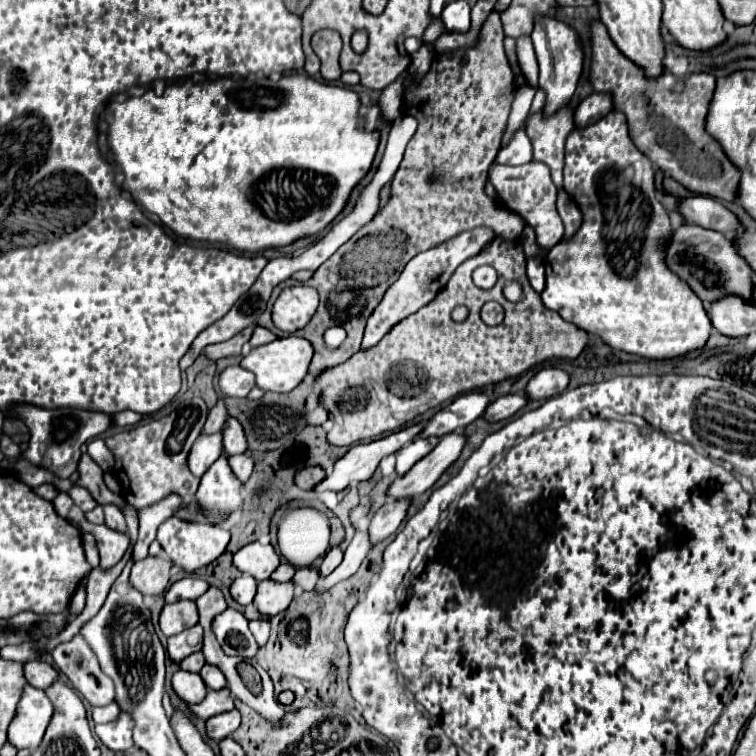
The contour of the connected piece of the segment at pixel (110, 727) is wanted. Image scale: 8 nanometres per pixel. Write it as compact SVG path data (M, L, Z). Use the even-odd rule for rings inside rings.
M121 713L113 723L95 725L95 733L111 751L127 751L133 747L133 719L127 713Z

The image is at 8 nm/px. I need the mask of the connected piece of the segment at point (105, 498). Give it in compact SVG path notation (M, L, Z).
M83 455L79 461L79 481L77 483L87 487L99 505L111 503L111 505L117 505L119 509L123 509L123 505L127 505L125 497L107 489L105 481L103 481L101 467L89 455Z

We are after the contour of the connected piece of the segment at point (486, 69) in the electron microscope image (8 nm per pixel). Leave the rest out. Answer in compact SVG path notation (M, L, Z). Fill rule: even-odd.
M493 11L483 23L475 47L435 55L431 69L419 83L407 87L403 100L409 103L405 103L404 114L415 117L419 127L391 181L387 205L307 281L307 285L315 287L321 295L317 313L309 325L297 333L299 337L307 337L315 347L311 365L341 365L359 351L365 323L379 305L379 297L383 297L407 261L417 253L479 225L493 227L495 235L507 241L521 235L525 221L497 207L495 201L485 195L487 173L501 149L501 137L515 99L515 77L503 49L503 39L505 33L499 13ZM335 325L345 327L347 339L331 351L323 343L323 333Z

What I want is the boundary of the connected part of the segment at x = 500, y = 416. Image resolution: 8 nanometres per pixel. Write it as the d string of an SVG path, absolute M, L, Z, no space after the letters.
M515 393L515 395L505 395L497 397L485 411L485 419L489 421L503 421L513 417L517 411L521 411L529 403L529 397L525 393Z

